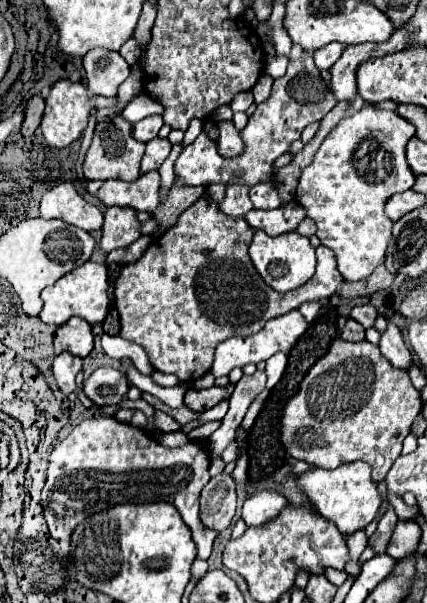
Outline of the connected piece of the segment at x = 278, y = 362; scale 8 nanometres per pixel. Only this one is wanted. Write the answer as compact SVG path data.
M277 353L266 361L265 373L267 374L266 388L272 389L283 377L287 366L288 356Z

